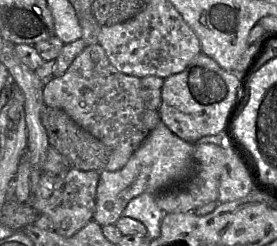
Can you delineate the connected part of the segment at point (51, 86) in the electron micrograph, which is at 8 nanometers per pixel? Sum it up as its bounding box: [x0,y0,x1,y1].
[43,43,161,171]

